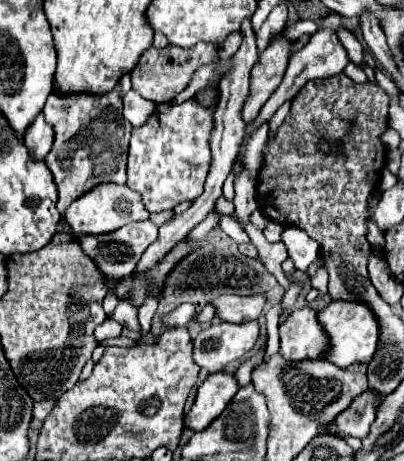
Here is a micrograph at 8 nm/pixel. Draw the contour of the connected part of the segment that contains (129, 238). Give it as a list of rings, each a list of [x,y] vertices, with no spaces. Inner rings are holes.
[[[148,219],[129,223],[121,227],[119,231],[111,231],[107,235],[81,235],[79,237],[79,245],[83,247],[83,251],[87,251],[87,255],[95,261],[99,271],[103,271],[103,279],[107,283],[107,295],[105,295],[105,301],[103,301],[103,309],[105,309],[107,315],[117,305],[117,295],[113,291],[113,285],[117,285],[119,279],[125,279],[135,269],[143,251],[157,239],[157,234],[157,226]]]

